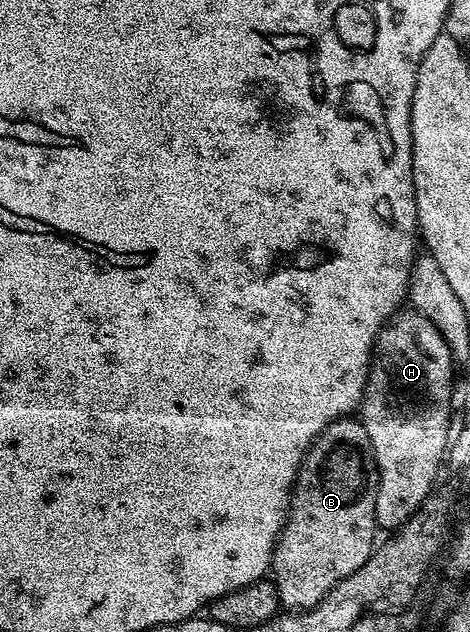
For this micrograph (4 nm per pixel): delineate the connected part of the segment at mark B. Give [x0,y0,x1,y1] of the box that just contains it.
[272,417,378,612]

